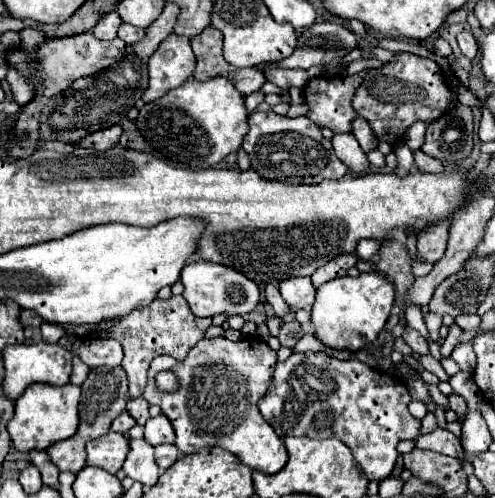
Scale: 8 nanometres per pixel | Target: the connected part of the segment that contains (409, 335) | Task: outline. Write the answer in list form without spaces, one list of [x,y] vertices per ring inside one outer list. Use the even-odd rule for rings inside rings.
[[[406,326],[402,338],[404,338],[404,342],[406,342],[414,352],[418,352],[418,354],[428,354],[428,352],[430,352],[426,338],[422,338],[422,336],[420,336],[414,328],[410,328],[410,326]]]

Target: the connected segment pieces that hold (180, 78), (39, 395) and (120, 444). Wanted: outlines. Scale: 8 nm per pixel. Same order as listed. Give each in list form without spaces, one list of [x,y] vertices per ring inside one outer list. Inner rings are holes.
[[[170,34],[148,60],[150,84],[144,92],[144,102],[164,96],[168,90],[184,84],[194,72],[194,52],[190,40],[180,34]]]
[[[30,384],[22,392],[22,396],[18,396],[14,418],[8,422],[8,434],[12,438],[14,448],[20,452],[46,450],[50,444],[70,438],[78,428],[78,402],[80,402],[80,386]]]
[[[108,432],[86,444],[86,454],[88,454],[86,464],[104,468],[106,472],[116,474],[122,468],[128,450],[130,450],[128,440],[122,434]]]

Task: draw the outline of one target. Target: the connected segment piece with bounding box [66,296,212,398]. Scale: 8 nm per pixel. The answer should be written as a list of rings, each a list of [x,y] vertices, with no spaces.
[[[170,296],[168,300],[156,298],[150,306],[146,308],[136,308],[130,314],[122,316],[120,320],[110,320],[108,324],[98,324],[98,326],[66,326],[70,334],[88,340],[88,338],[118,338],[118,342],[124,348],[124,364],[122,368],[126,370],[128,376],[128,392],[130,398],[136,398],[142,394],[144,384],[146,384],[146,372],[150,362],[160,356],[160,354],[170,354],[176,356],[176,360],[184,360],[188,348],[192,348],[206,332],[206,328],[212,324],[212,318],[198,318],[190,312],[184,296]]]

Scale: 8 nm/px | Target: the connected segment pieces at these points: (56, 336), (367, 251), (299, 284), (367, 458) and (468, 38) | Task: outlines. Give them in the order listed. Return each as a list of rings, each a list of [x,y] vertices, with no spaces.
[[[42,324],[40,326],[42,328],[42,338],[46,340],[46,342],[58,342],[62,336],[66,336],[66,330],[62,328],[59,324]]]
[[[360,240],[358,248],[356,248],[356,256],[358,260],[372,260],[374,254],[378,252],[380,242],[378,240]]]
[[[288,278],[280,282],[280,294],[292,310],[298,310],[314,304],[316,288],[312,286],[310,278]]]
[[[306,352],[292,354],[276,366],[272,386],[266,396],[260,398],[258,408],[280,438],[306,436],[342,440],[364,474],[380,482],[394,470],[398,458],[396,444],[400,440],[414,440],[420,434],[420,420],[408,412],[410,400],[400,378],[382,374],[358,358],[338,360],[326,352]]]
[[[460,32],[456,40],[458,40],[458,46],[460,46],[460,50],[462,50],[462,54],[464,54],[466,58],[472,60],[472,58],[478,54],[476,40],[474,40],[474,36],[472,36],[470,32]]]

